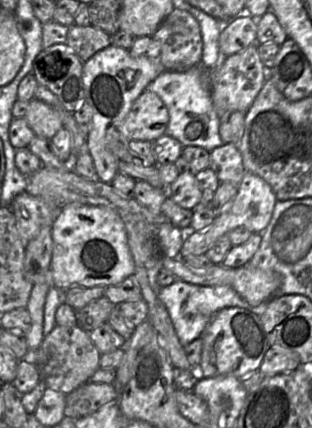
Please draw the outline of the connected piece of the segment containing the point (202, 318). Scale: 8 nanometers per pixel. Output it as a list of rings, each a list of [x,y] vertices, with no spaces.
[[[179,279],[160,289],[160,299],[167,310],[175,333],[183,347],[196,338],[202,337],[207,324],[219,310],[227,307],[241,307],[260,315],[264,305],[251,306],[230,286],[201,286]]]

